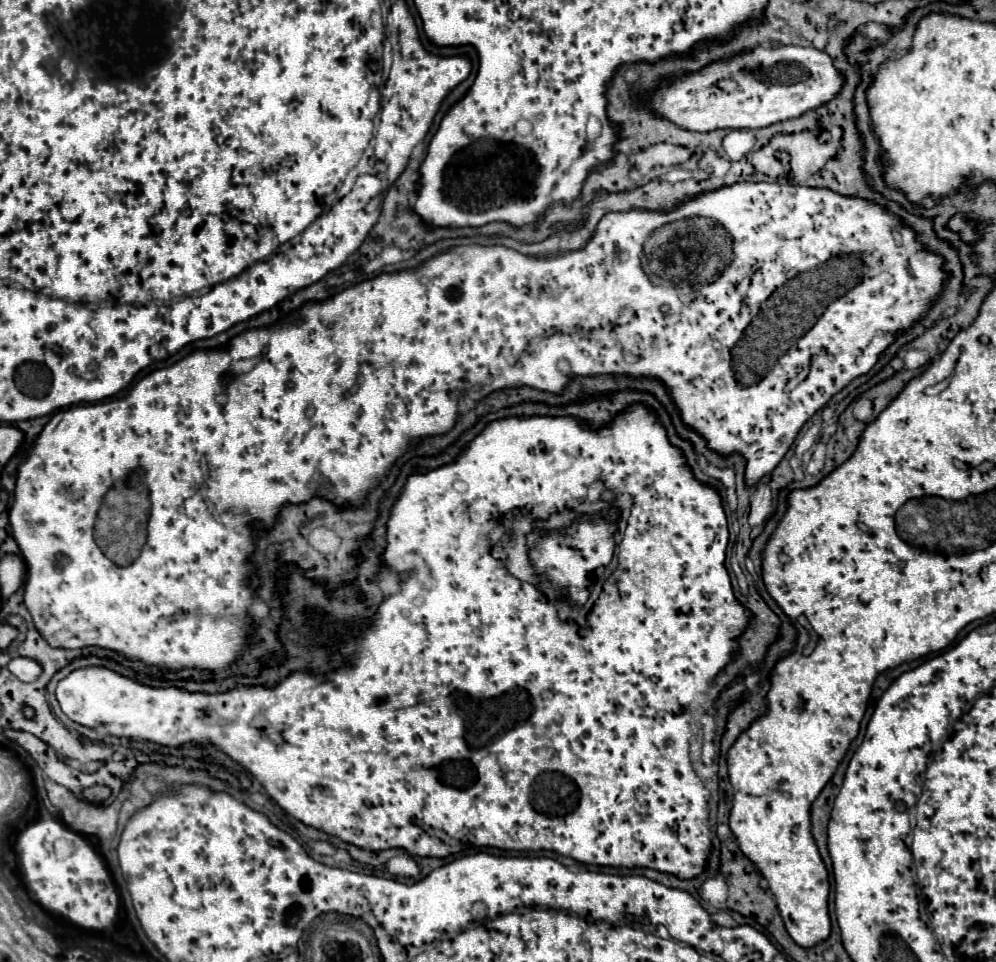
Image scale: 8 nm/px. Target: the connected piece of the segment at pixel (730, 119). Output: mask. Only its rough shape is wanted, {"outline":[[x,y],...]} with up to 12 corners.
{"outline":[[756,47],[650,107],[690,131],[758,129],[840,95],[816,47]]}

